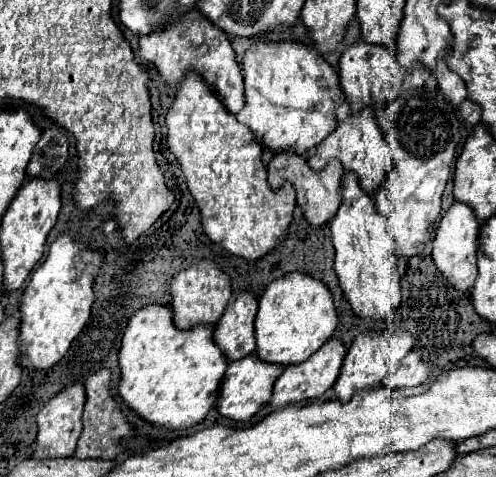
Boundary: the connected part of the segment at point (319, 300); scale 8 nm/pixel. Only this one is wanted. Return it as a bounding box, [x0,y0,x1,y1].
[255,275,337,365]

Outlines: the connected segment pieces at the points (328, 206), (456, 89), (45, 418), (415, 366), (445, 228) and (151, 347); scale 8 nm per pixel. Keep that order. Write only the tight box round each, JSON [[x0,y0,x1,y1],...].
[[267,153,343,227],[435,61,467,105],[31,385,85,459],[383,353,427,389],[433,203,479,291],[117,305,227,431]]

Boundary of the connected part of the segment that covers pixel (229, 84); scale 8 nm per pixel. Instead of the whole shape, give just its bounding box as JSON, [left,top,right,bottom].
[139,9,245,115]

